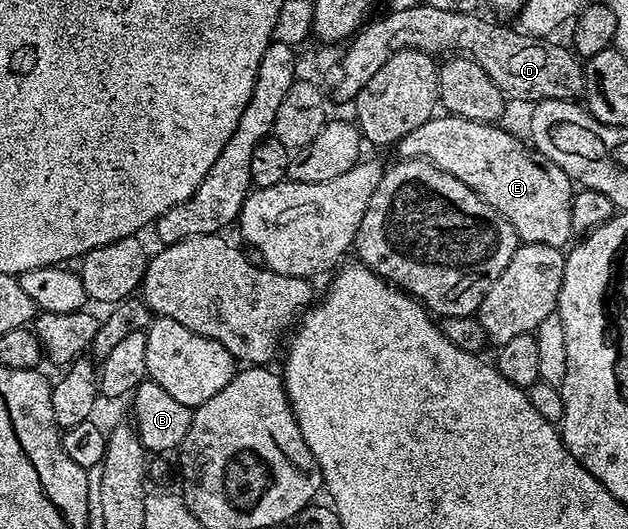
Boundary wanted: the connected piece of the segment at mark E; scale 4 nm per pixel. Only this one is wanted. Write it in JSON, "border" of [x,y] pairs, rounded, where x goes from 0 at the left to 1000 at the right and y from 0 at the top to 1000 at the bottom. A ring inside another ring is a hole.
{"border":[[[715,212],[702,219],[683,223],[639,261],[631,272],[632,297],[674,299],[745,348],[752,363],[783,386],[815,423],[831,457],[900,467],[911,450],[908,388],[917,365],[908,335],[877,299],[868,299],[798,236],[745,227]]]}

